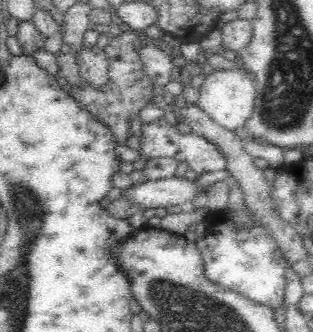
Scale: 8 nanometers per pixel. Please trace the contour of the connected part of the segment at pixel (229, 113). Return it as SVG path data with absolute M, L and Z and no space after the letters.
M234 65L231 68L207 68L205 78L198 81L201 83L198 89L201 95L197 106L215 123L231 131L244 126L245 120L249 118L253 110L256 96L256 85L252 73L243 66Z

